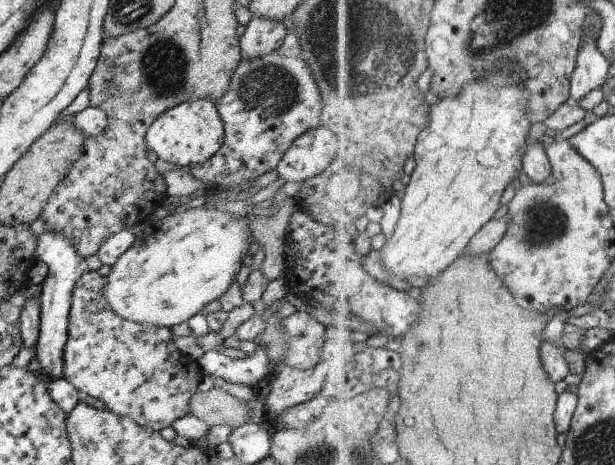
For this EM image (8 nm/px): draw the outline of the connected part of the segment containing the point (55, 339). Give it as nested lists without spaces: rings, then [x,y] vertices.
[[[46,231],[35,240],[35,252],[33,259],[41,261],[47,267],[47,275],[41,283],[39,290],[39,330],[38,340],[36,341],[35,356],[41,365],[39,375],[47,381],[62,378],[63,374],[63,348],[67,340],[68,311],[70,308],[71,292],[75,282],[79,280],[84,268],[84,260],[77,256],[75,248],[59,232],[47,233]]]

